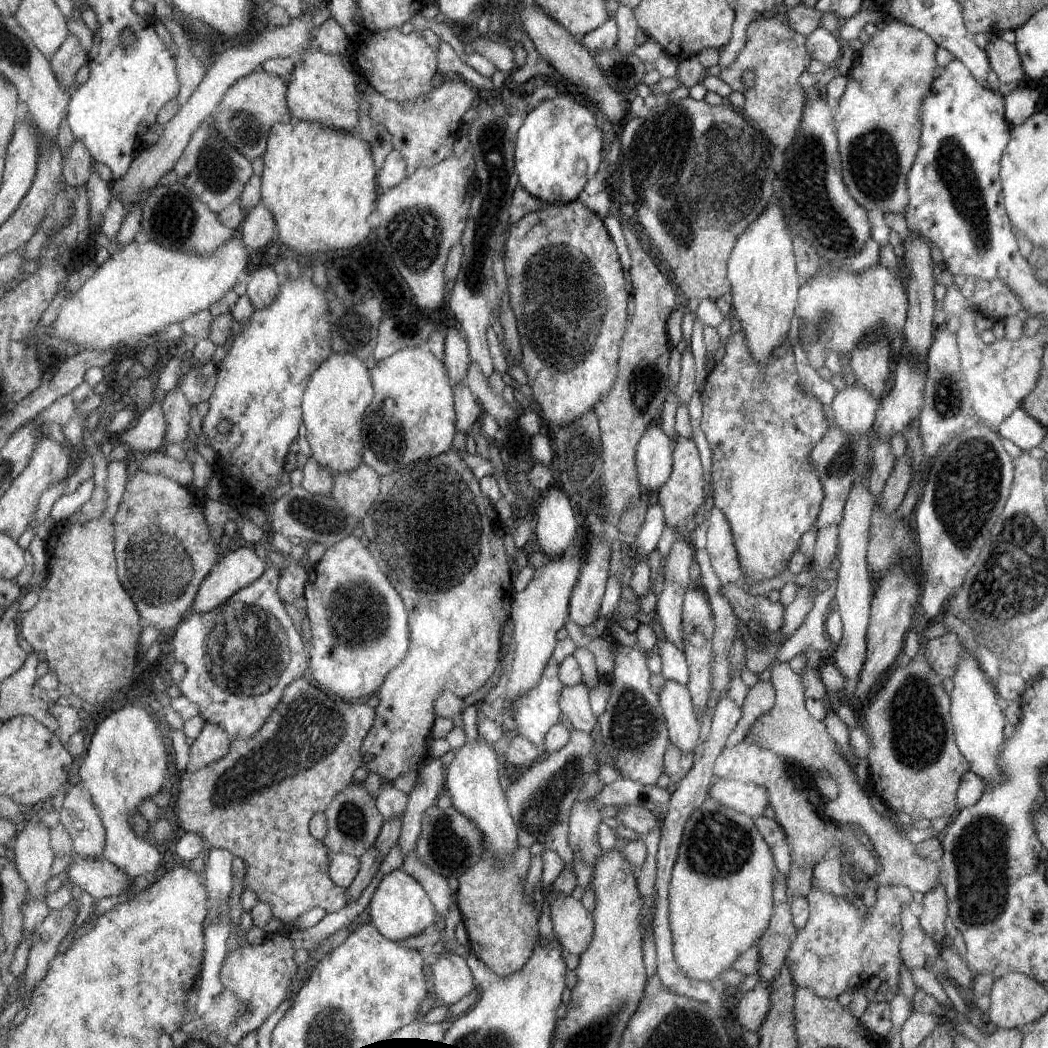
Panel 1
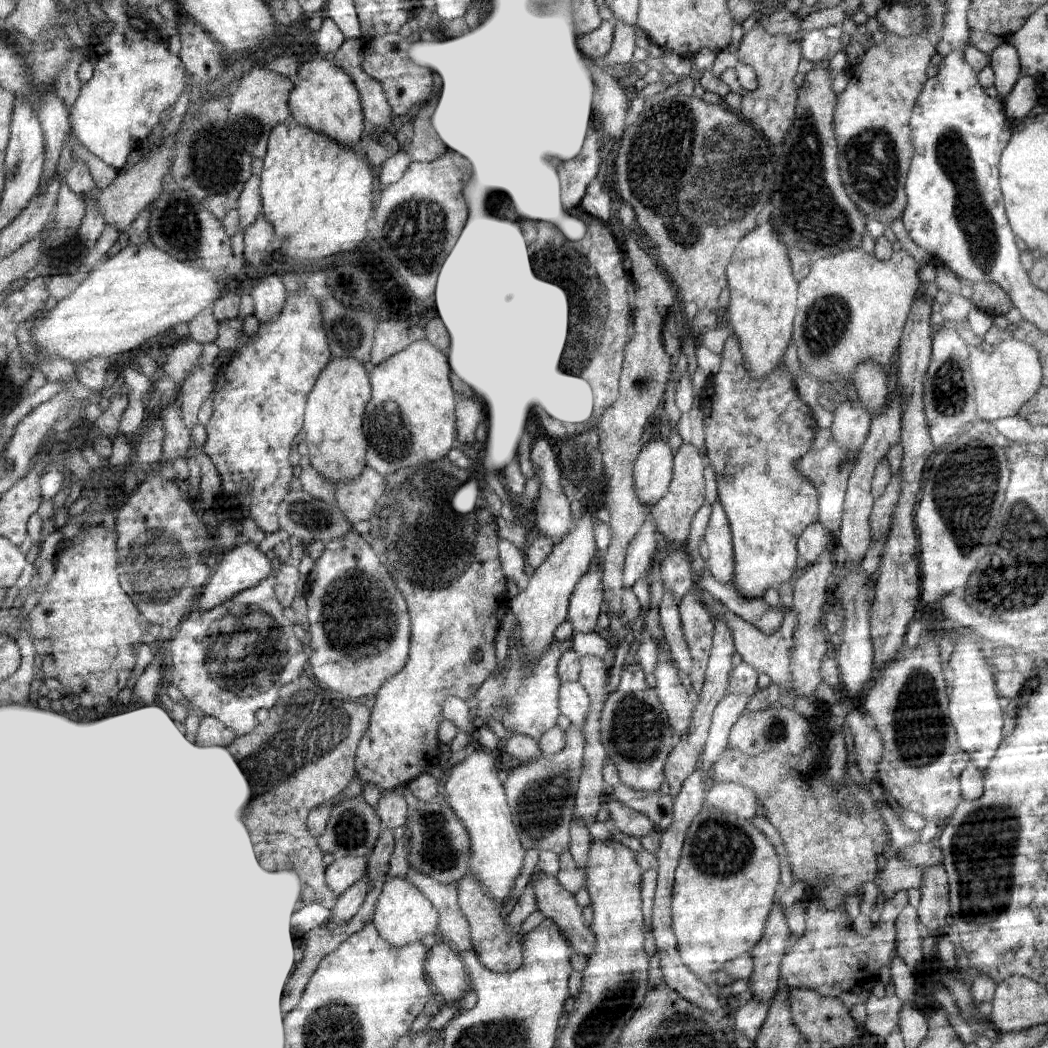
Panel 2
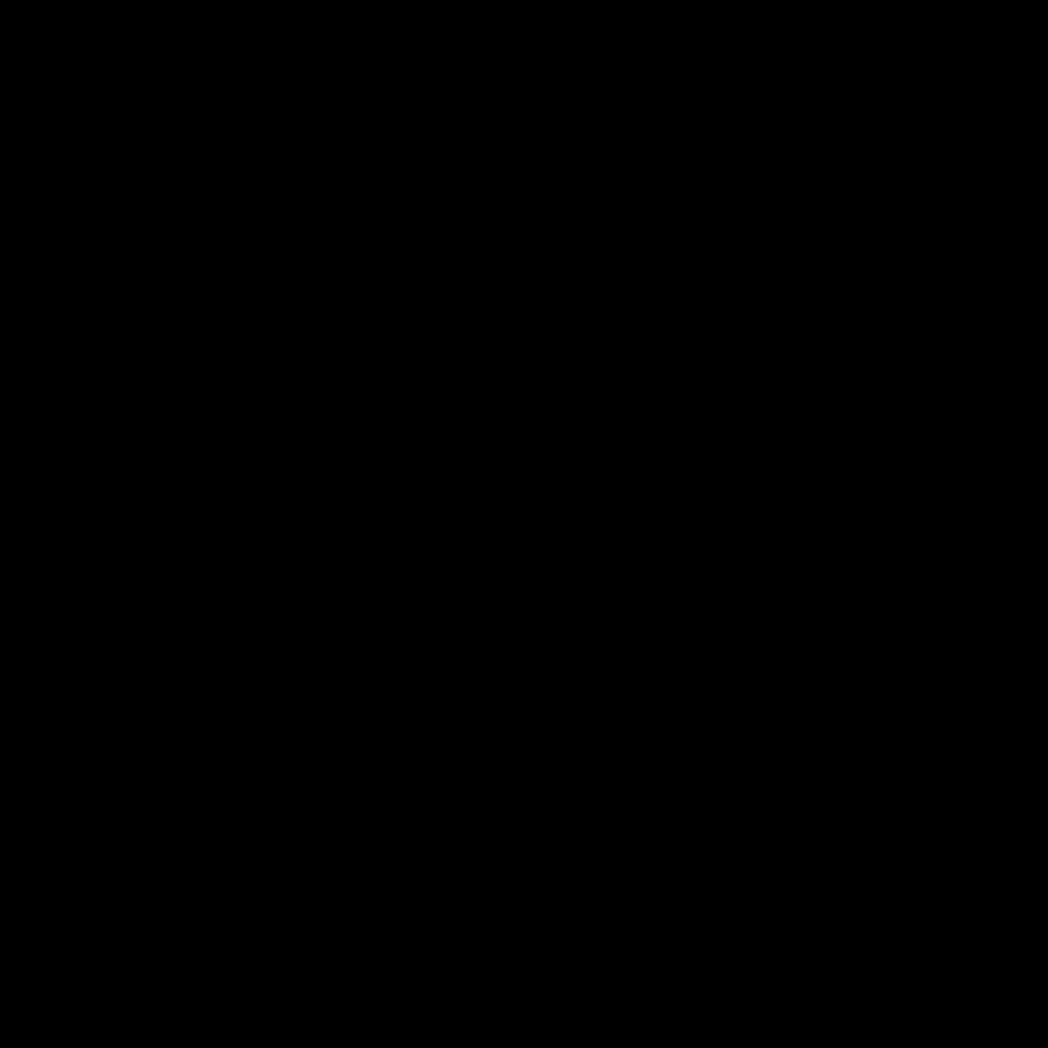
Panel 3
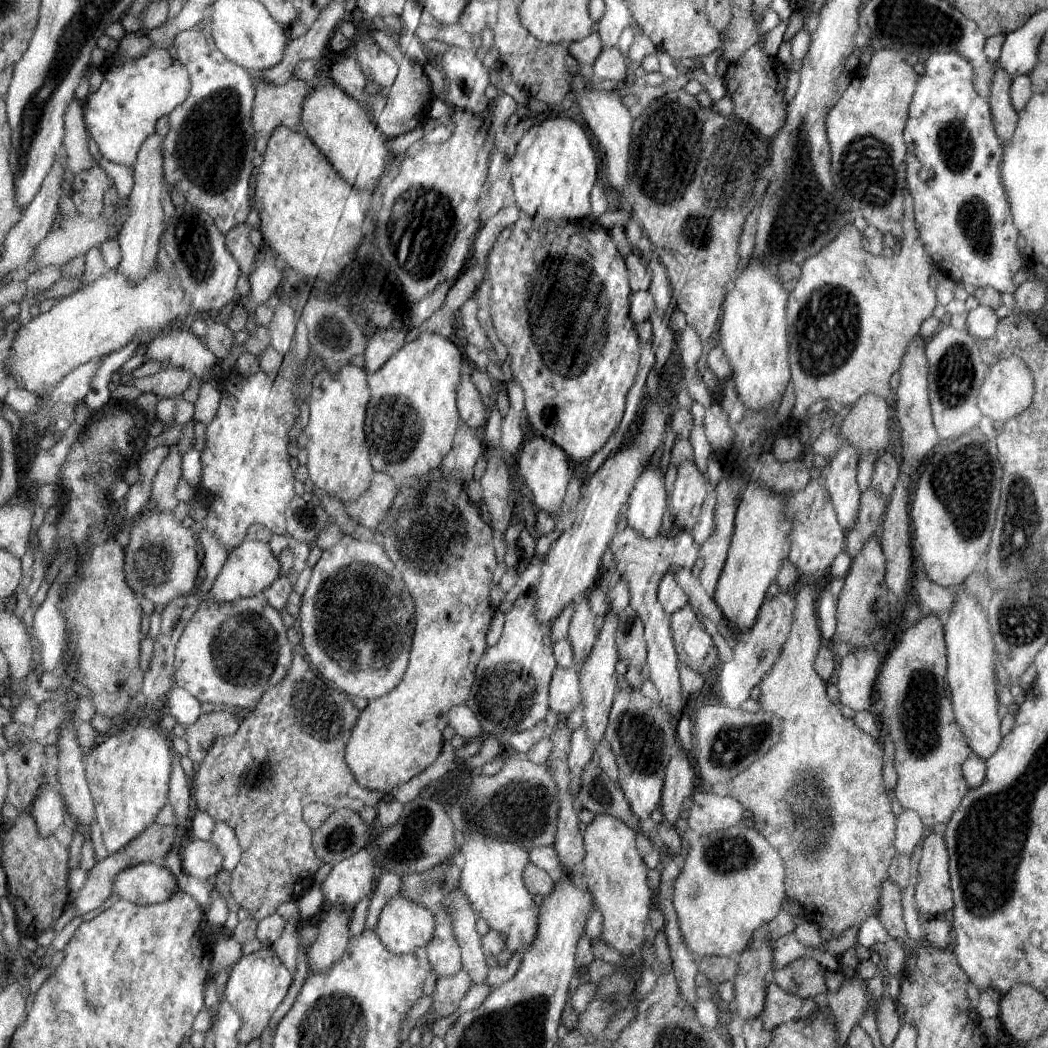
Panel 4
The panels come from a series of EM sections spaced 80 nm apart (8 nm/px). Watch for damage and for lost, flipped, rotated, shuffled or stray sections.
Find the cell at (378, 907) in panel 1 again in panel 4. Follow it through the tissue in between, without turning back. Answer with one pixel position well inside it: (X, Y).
(405, 927)

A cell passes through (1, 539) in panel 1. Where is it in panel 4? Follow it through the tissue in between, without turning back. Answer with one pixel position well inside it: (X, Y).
(0, 572)

